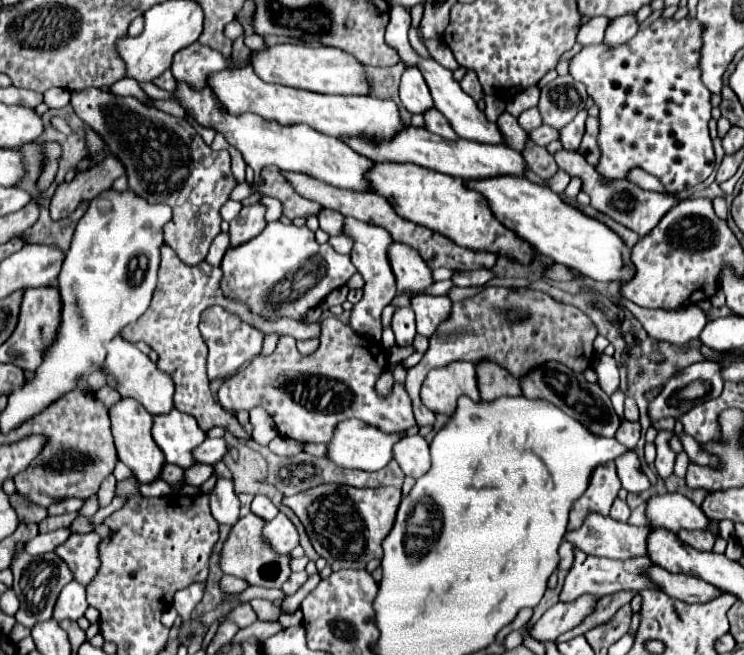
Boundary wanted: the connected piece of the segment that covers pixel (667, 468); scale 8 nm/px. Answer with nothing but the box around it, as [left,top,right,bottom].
[656,431,676,479]

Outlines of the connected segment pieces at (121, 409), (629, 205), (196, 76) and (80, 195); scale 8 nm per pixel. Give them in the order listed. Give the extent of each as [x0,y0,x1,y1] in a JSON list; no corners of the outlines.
[[110,397,164,483],[554,149,678,237],[172,43,234,89],[50,155,124,221]]

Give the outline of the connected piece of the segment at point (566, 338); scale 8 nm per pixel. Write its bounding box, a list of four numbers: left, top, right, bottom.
[406,287,596,425]

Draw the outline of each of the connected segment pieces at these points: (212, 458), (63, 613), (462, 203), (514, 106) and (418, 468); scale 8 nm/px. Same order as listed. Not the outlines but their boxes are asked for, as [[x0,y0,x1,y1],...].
[[194,439,228,465],[54,581,88,621],[368,163,534,263],[506,87,540,117],[394,435,430,479]]

